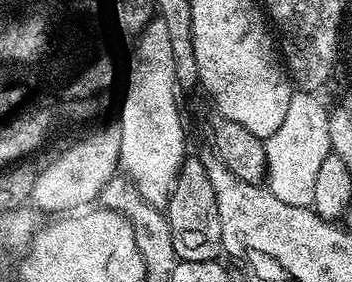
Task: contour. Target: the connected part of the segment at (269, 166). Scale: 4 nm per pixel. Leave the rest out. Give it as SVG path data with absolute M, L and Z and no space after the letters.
M296 90L289 101L289 113L285 113L281 129L277 129L277 133L265 140L265 186L273 197L277 197L277 201L285 201L285 205L311 207L313 184L317 172L321 169L321 161L325 161L325 157L332 154L327 116L329 107L328 104L323 104L319 97L318 94L309 91Z

